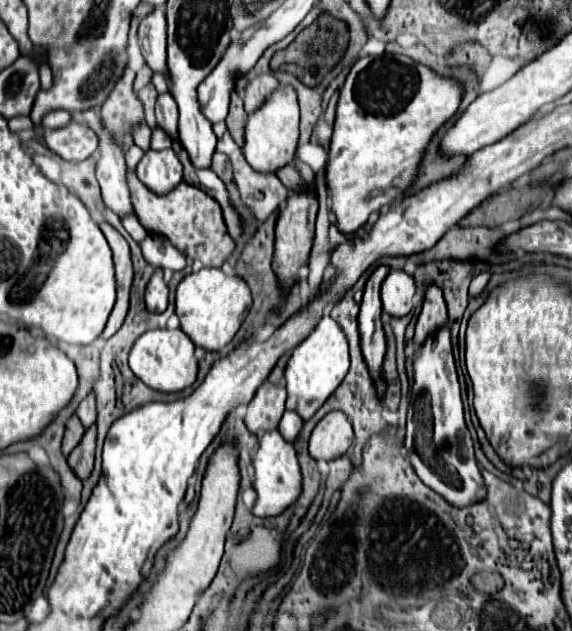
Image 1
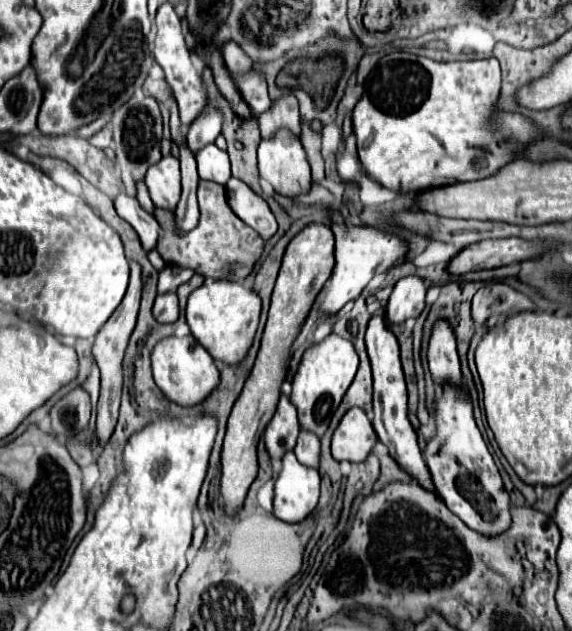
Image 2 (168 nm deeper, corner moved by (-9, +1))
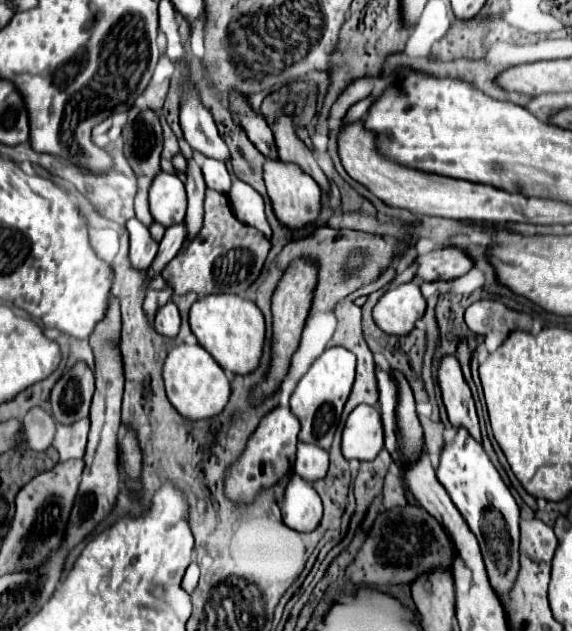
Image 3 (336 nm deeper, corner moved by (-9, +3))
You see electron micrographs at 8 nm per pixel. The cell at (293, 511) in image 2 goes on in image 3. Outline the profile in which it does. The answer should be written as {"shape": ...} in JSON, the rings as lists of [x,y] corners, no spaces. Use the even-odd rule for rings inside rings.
{"shape":[[[291,473],[285,487],[281,515],[285,525],[297,531],[313,531],[321,521],[323,507],[319,493],[297,473]]]}

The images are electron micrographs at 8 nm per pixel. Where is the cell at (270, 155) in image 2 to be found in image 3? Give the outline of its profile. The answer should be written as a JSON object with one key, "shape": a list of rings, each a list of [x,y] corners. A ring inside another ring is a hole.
{"shape":[[[265,159],[263,175],[265,175],[267,193],[273,203],[273,211],[281,223],[293,229],[301,229],[319,217],[321,189],[311,175],[303,173],[303,169],[299,169],[295,163],[283,163],[281,159]]]}

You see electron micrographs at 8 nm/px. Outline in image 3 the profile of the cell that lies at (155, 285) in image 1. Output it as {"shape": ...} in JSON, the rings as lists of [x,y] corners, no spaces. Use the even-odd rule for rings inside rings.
{"shape":[[[173,301],[163,305],[163,309],[159,309],[155,313],[155,319],[153,319],[153,327],[161,335],[167,335],[167,337],[175,337],[179,333],[179,323],[181,323],[179,309],[177,309],[177,305]]]}

